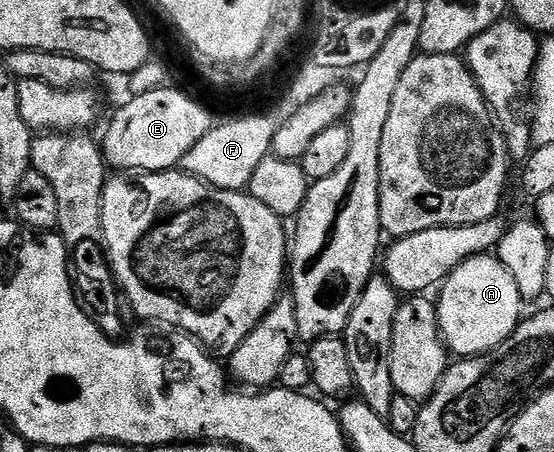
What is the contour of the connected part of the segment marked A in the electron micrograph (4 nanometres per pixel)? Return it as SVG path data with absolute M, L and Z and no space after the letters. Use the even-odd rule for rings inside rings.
M495 255L466 259L449 275L439 290L436 306L439 336L445 346L460 359L487 355L516 330L522 320L522 298L518 283Z

